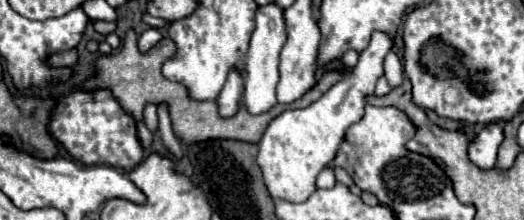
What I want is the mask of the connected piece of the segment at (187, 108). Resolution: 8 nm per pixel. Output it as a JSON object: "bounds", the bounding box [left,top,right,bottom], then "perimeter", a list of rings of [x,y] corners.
{"bounds":[76,31,342,145],"perimeter":[[[128,31],[126,37],[122,39],[122,47],[112,53],[112,55],[106,55],[106,57],[100,57],[96,59],[94,63],[94,73],[90,79],[82,81],[76,89],[82,89],[82,91],[98,91],[98,89],[108,89],[112,93],[112,97],[120,103],[120,107],[130,115],[134,117],[134,121],[142,121],[142,113],[144,113],[144,107],[148,103],[154,103],[154,105],[162,105],[166,103],[168,105],[168,111],[170,111],[170,119],[172,119],[172,129],[176,133],[176,137],[180,139],[182,145],[192,145],[192,143],[202,143],[202,141],[210,141],[210,139],[236,139],[236,141],[246,141],[246,143],[258,143],[260,137],[264,135],[268,123],[278,117],[280,113],[284,113],[286,109],[302,109],[304,105],[308,105],[308,99],[318,99],[326,89],[330,89],[336,81],[342,79],[342,73],[324,73],[324,77],[320,79],[320,83],[308,91],[302,99],[298,99],[296,103],[290,103],[290,105],[276,105],[272,107],[270,111],[262,113],[262,115],[250,115],[244,107],[238,109],[238,113],[230,119],[224,119],[218,115],[218,105],[214,101],[192,101],[188,97],[188,91],[186,87],[174,83],[174,81],[168,81],[160,69],[162,69],[162,63],[166,59],[170,59],[172,55],[176,53],[176,45],[172,39],[164,37],[158,45],[154,45],[150,51],[142,53],[138,49],[138,41],[136,41],[136,33],[134,31]]]}

